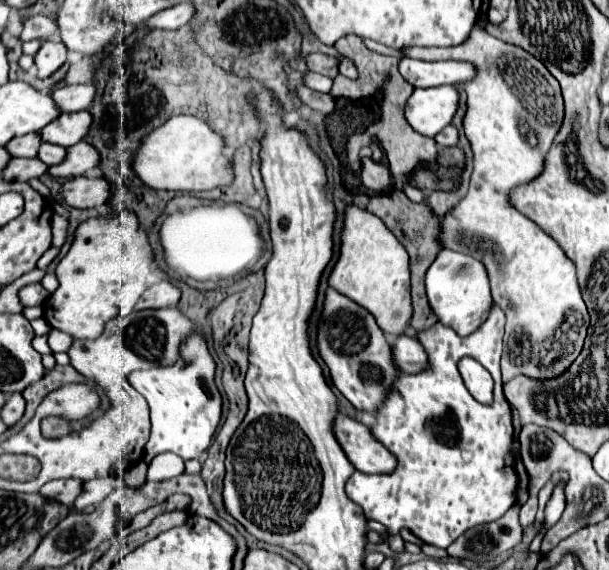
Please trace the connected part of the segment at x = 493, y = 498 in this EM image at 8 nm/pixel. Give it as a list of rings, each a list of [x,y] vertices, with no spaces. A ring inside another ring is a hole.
[[[493,306],[493,312],[489,314],[487,322],[477,332],[465,338],[457,336],[451,328],[439,322],[431,330],[419,332],[417,340],[427,350],[429,368],[421,374],[403,374],[397,378],[383,408],[379,408],[377,412],[377,424],[371,428],[373,436],[397,456],[399,464],[393,470],[393,474],[383,474],[383,476],[355,472],[345,486],[347,496],[363,508],[365,516],[369,520],[385,524],[389,528],[389,534],[399,534],[401,528],[407,528],[425,544],[447,548],[469,528],[499,520],[517,502],[519,478],[513,454],[513,420],[511,420],[511,406],[501,390],[501,372],[499,372],[503,324],[505,324],[503,312]],[[463,356],[479,360],[479,364],[491,372],[495,380],[495,392],[493,392],[495,400],[491,406],[479,404],[467,392],[461,374],[457,370],[457,362]]]

